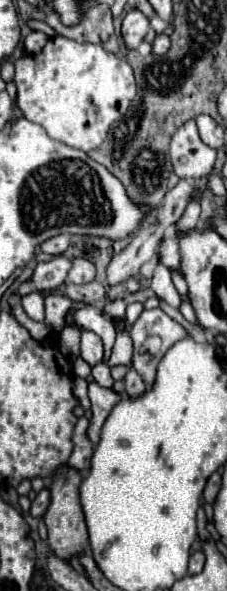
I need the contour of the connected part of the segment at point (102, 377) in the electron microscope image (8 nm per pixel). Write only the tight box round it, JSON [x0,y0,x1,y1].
[91,363,113,389]

